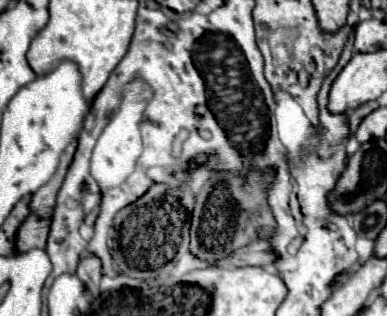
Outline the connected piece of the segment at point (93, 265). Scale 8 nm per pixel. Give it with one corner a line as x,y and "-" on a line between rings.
83,254
79,268
77,268
77,276
89,286
89,290
93,290
93,296
97,296
99,292
99,280
101,280
101,260
95,254

